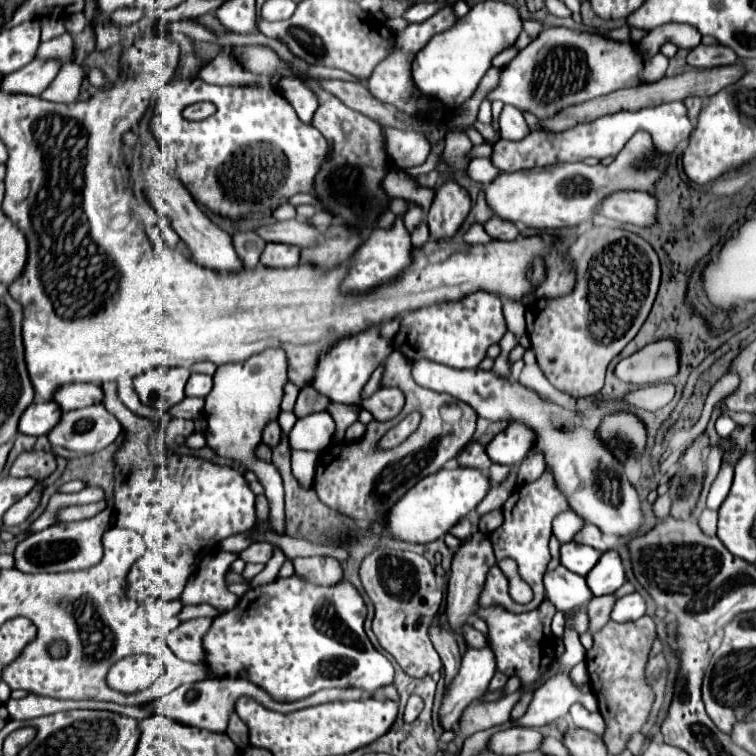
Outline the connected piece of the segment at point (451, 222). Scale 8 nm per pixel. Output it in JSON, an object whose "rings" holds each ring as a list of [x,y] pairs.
{"rings":[[[443,182],[435,194],[433,206],[427,216],[431,238],[433,240],[453,238],[469,210],[471,210],[469,192],[455,182]]]}

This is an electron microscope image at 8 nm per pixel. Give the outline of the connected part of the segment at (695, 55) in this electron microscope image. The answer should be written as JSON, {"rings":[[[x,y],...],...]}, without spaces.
{"rings":[[[699,44],[693,48],[687,56],[687,64],[695,68],[713,68],[713,66],[731,66],[735,64],[735,52],[723,44],[713,44],[713,46],[703,46]]]}

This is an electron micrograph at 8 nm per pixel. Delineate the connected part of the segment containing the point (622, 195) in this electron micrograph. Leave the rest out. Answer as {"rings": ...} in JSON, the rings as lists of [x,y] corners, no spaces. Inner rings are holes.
{"rings":[[[619,190],[599,204],[599,214],[621,224],[629,222],[637,226],[651,226],[655,224],[657,200],[649,192]]]}

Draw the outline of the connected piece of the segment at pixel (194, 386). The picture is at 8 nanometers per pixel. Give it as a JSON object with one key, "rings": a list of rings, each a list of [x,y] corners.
{"rings":[[[191,374],[185,386],[185,394],[187,396],[197,396],[197,398],[205,398],[213,388],[213,378],[207,374]]]}

